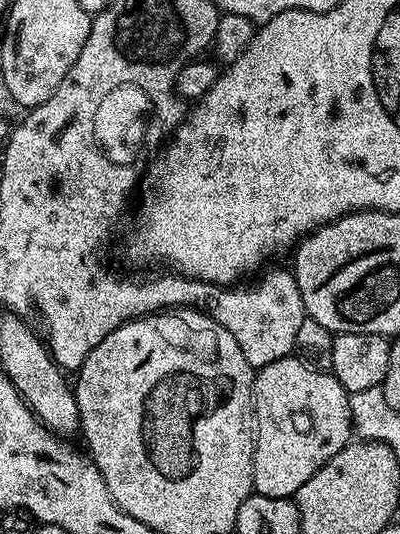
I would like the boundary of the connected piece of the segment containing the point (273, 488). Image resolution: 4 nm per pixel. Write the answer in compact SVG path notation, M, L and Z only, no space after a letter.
M297 355L256 370L253 412L253 487L268 497L292 498L315 471L351 441L349 392L333 378L332 372L315 369Z

